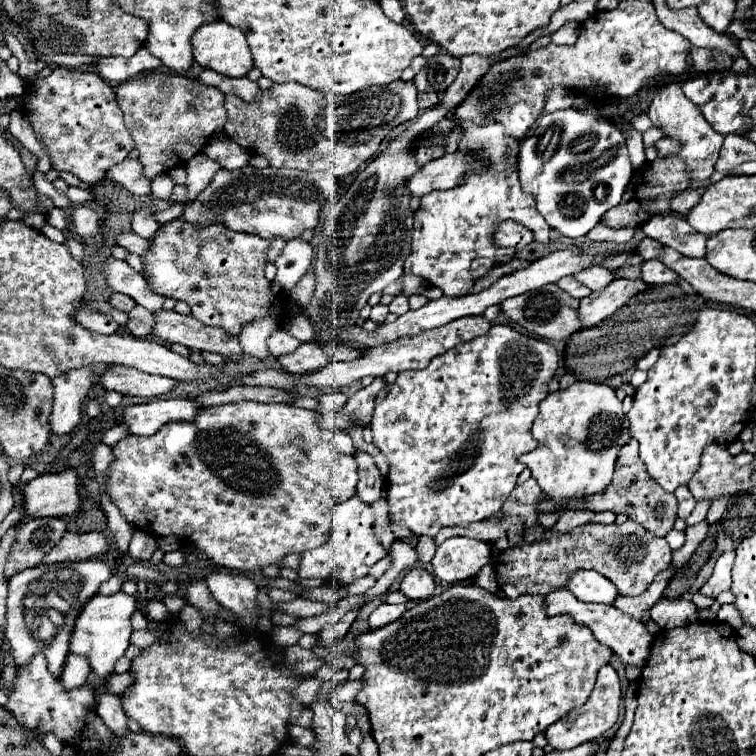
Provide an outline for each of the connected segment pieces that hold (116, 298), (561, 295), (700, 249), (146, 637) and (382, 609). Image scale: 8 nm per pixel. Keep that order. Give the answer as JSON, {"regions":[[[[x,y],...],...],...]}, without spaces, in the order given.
{"regions":[[[[112,294],[110,296],[110,306],[116,308],[116,310],[122,310],[122,312],[130,312],[136,304],[134,304],[134,300],[130,300],[124,294]]],[[[546,284],[544,288],[538,288],[534,292],[526,292],[522,296],[508,298],[500,306],[502,306],[502,312],[512,322],[522,326],[528,334],[538,334],[538,336],[544,336],[544,338],[550,338],[550,340],[566,340],[582,328],[578,312],[576,312],[578,306],[580,306],[580,300],[568,296],[556,284]]],[[[652,216],[648,224],[642,226],[644,234],[660,244],[680,252],[690,258],[704,258],[706,254],[706,236],[696,232],[684,218],[680,216]]],[[[134,630],[131,637],[131,644],[143,649],[155,642],[159,641],[159,637],[149,630]]],[[[380,604],[372,614],[370,614],[370,618],[368,618],[368,622],[370,622],[370,628],[380,628],[380,626],[384,626],[384,624],[388,624],[388,622],[394,622],[394,620],[398,620],[398,616],[402,616],[406,612],[406,606],[404,604]]]]}

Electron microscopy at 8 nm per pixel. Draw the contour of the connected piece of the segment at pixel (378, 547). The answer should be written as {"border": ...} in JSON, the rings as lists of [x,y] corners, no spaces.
{"border":[[[352,496],[344,504],[338,504],[334,508],[334,522],[330,528],[328,540],[302,554],[302,562],[298,568],[300,578],[322,578],[330,584],[346,586],[370,572],[370,568],[388,554],[388,550],[380,544],[380,540],[374,534],[374,512],[372,506],[362,502],[358,496]]]}

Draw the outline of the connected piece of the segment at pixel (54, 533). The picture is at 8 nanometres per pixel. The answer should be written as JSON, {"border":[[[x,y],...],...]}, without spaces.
{"border":[[[28,518],[22,524],[18,524],[16,540],[4,566],[6,578],[30,566],[38,566],[44,554],[50,552],[52,546],[56,546],[64,532],[64,518]]]}

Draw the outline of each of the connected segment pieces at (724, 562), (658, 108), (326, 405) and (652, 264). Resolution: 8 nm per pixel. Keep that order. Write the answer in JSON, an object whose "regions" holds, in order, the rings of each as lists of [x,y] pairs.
{"regions":[[[[724,552],[724,554],[716,560],[716,566],[714,566],[712,576],[710,576],[708,582],[700,588],[702,594],[716,598],[720,592],[730,590],[730,586],[732,586],[730,570],[732,570],[732,564],[734,564],[734,556],[736,556],[734,552]]],[[[668,82],[660,90],[656,90],[656,94],[650,102],[650,108],[648,108],[648,116],[652,118],[652,124],[658,124],[666,130],[668,138],[680,140],[684,144],[684,148],[678,152],[678,156],[688,164],[688,172],[692,174],[690,188],[702,186],[714,172],[714,164],[718,160],[724,136],[720,136],[718,132],[712,132],[712,126],[704,120],[704,116],[700,116],[700,108],[696,108],[684,96],[680,82]]],[[[326,392],[320,398],[320,420],[326,428],[334,428],[334,418],[336,414],[344,408],[348,402],[348,396],[342,392]]],[[[644,260],[642,262],[642,278],[648,282],[648,284],[674,284],[676,282],[676,274],[660,264],[660,260]]]]}

